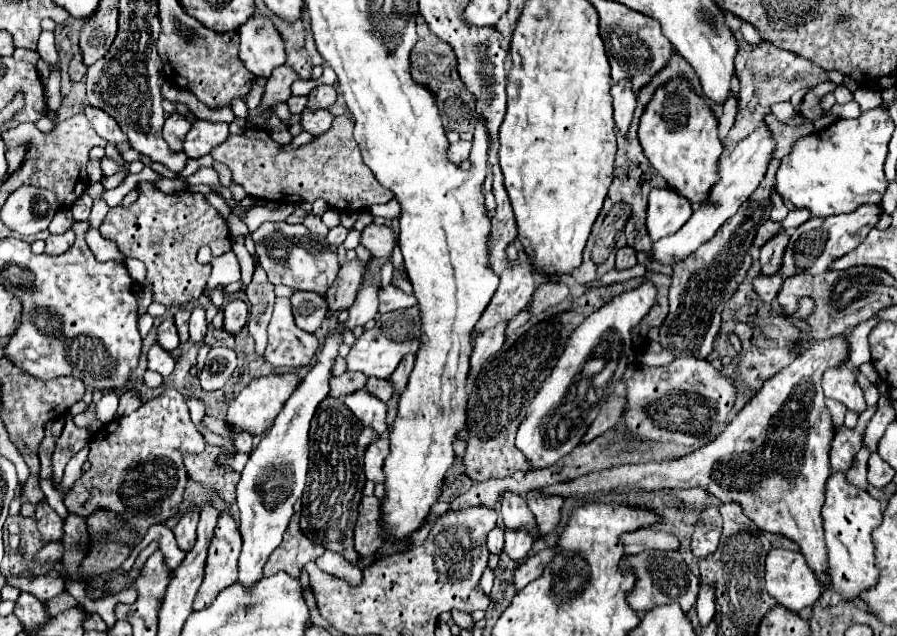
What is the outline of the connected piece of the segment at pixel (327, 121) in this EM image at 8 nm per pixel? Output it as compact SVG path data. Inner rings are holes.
M303 110L303 116L301 116L301 126L303 130L319 136L319 134L325 134L331 124L333 124L333 114L329 110L317 110L317 112L311 112L311 110Z

